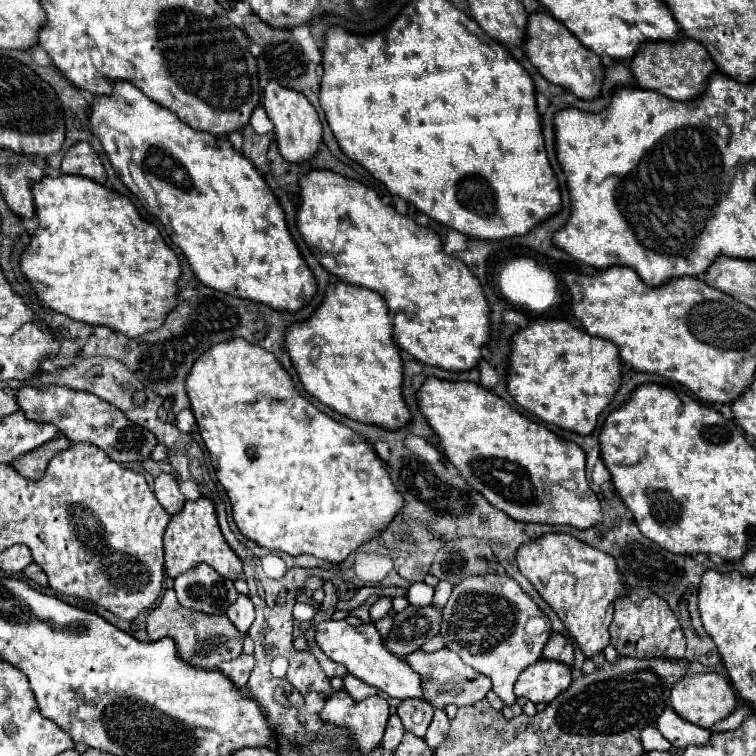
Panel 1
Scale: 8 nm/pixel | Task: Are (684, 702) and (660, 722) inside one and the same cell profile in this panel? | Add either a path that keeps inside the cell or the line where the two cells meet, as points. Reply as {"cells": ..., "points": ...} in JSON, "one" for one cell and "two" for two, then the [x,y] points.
{"cells":"two","points":[[669,705],[682,718],[684,718],[684,720],[692,722],[692,724],[697,724],[698,726],[705,728],[706,730],[712,730]]}

